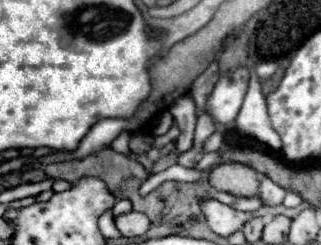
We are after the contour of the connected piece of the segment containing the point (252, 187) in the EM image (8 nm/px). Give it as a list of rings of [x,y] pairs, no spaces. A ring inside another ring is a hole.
[[[224,162],[212,168],[210,184],[234,196],[256,196],[260,180],[254,168],[238,162]]]

